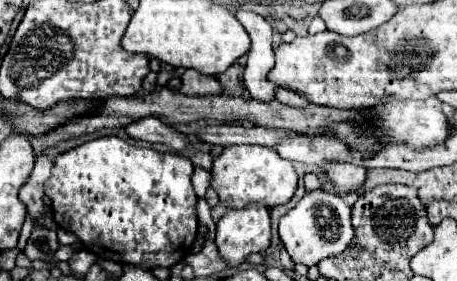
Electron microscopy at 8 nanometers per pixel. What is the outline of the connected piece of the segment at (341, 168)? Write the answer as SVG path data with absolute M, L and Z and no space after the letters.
M330 161L322 169L340 191L360 187L364 183L364 177L366 177L366 169L362 169L358 165L352 165L352 163L334 163L334 161Z

